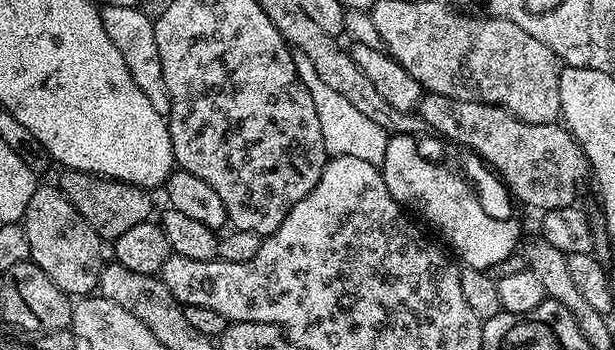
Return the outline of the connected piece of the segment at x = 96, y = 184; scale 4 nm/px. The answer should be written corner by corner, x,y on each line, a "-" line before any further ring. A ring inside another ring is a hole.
62,168
61,178
55,181
58,189
87,219
87,223
97,232
97,236
106,242
112,243
119,235
131,231
135,223
143,223
150,220
153,214
153,196
148,189
141,189
137,185
128,185
122,181
113,181
110,177
100,177
87,171
75,171
74,169

